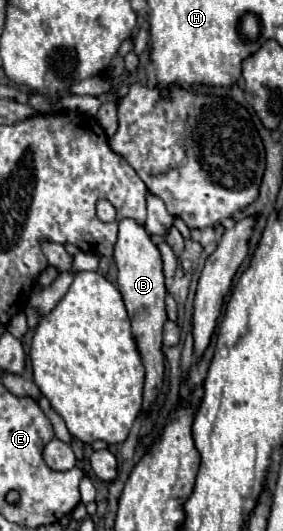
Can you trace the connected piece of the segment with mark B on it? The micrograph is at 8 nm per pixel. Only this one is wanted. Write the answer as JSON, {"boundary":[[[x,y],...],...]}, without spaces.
{"boundary":[[[131,219],[119,221],[119,235],[117,235],[113,259],[119,269],[117,285],[123,293],[125,307],[127,307],[127,313],[129,313],[129,319],[133,325],[133,337],[137,341],[137,347],[139,347],[139,353],[143,359],[143,367],[147,371],[145,391],[143,391],[143,407],[147,407],[157,397],[157,391],[163,383],[161,333],[163,333],[163,323],[167,321],[167,313],[165,313],[167,289],[165,289],[165,275],[163,275],[163,259],[161,259],[157,245],[151,239],[151,235],[145,231],[145,227]]]}

